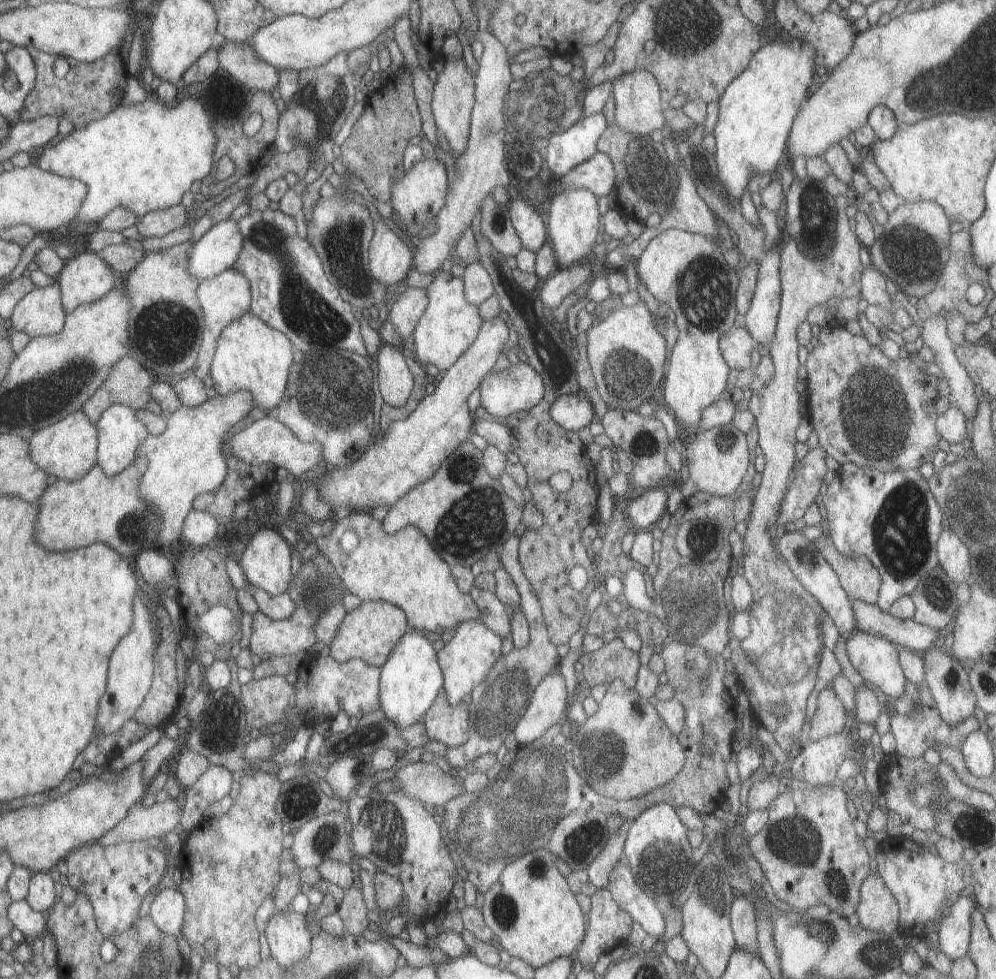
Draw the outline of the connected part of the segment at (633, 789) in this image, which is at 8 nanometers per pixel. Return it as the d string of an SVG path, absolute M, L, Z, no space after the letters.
M617 678L607 684L599 710L593 716L587 716L585 724L575 732L569 760L599 796L633 800L667 784L679 774L687 758L677 734L673 734L659 716L657 706Z

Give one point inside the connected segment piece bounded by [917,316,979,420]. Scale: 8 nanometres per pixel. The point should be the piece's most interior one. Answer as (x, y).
(934, 334)

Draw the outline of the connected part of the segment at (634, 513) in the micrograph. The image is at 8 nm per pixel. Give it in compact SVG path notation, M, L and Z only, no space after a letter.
M659 486L655 490L645 490L643 496L627 504L627 518L633 530L651 530L655 522L667 514L669 486Z

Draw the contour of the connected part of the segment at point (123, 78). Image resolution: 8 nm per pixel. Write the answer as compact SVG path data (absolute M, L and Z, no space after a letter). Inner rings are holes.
M29 48L31 54L35 56L35 62L39 64L39 80L31 96L27 98L25 104L25 114L23 118L29 120L39 120L39 118L59 118L63 120L73 120L79 130L85 130L91 126L95 120L103 120L105 116L113 114L119 106L127 102L129 94L129 72L127 72L127 62L123 60L121 48L115 48L109 56L99 58L95 62L81 62L77 58L69 58L69 74L65 78L59 78L55 74L55 62L61 58L57 54L43 52L41 48Z

